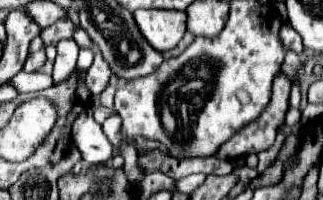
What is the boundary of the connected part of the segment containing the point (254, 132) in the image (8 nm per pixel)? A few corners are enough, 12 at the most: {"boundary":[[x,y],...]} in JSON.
{"boundary":[[276,74],[272,98],[254,122],[218,148],[216,158],[234,160],[274,144],[288,112],[292,82]]}

